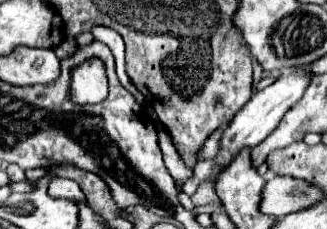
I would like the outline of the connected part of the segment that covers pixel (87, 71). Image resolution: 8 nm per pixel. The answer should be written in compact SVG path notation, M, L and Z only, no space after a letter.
M88 60L72 72L72 102L96 104L108 96L108 80L100 60Z

